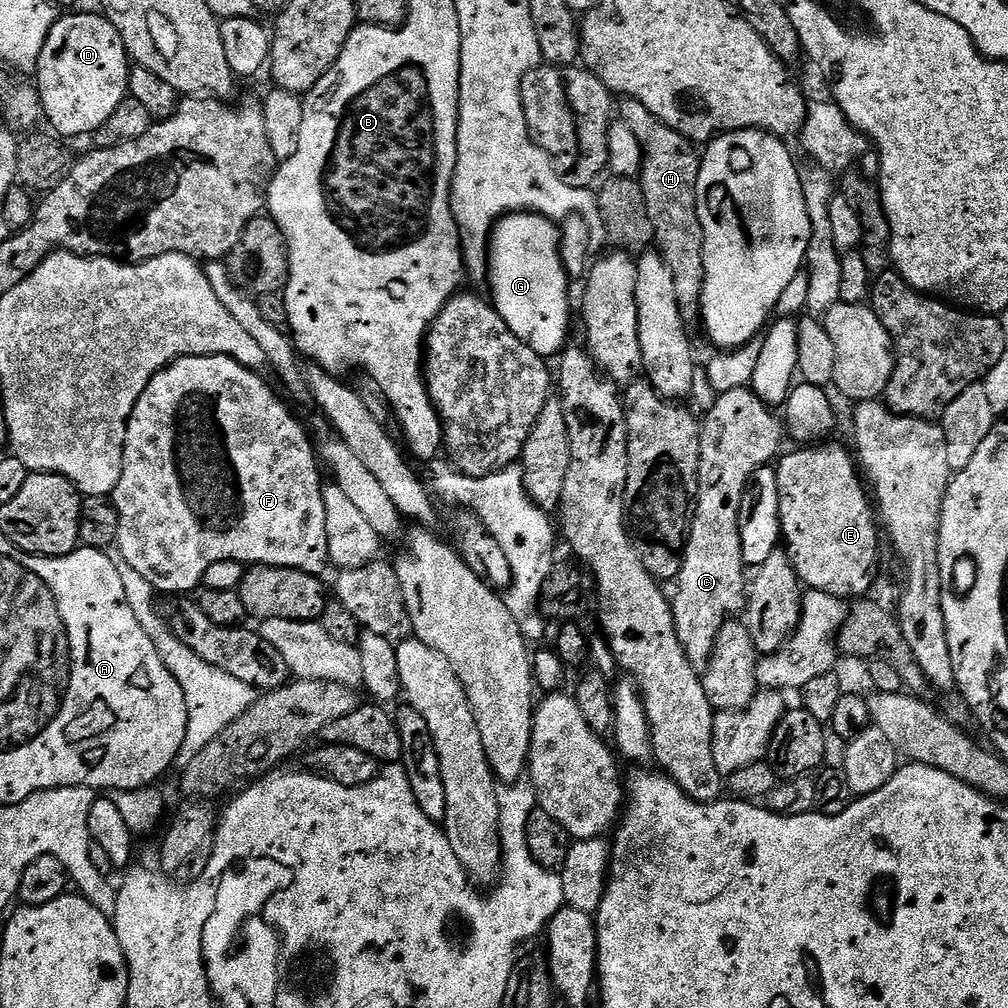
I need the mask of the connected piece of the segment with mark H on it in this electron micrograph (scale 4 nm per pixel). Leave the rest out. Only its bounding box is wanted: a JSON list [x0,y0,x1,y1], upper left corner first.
[617,97,704,325]

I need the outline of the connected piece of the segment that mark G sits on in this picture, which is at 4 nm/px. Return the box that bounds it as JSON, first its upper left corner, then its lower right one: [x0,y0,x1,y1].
[488,212,570,358]

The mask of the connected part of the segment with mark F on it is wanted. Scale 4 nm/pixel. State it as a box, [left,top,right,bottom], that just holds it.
[110,356,330,593]

